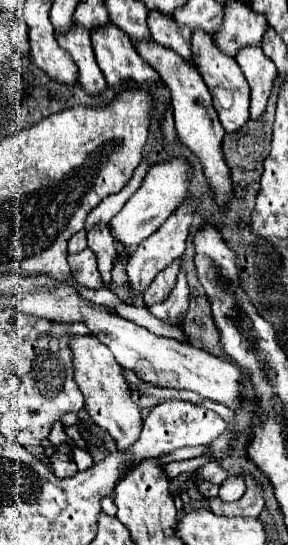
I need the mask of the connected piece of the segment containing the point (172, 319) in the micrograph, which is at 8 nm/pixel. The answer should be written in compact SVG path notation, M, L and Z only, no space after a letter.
M180 273L170 297L158 305L152 305L150 311L164 323L176 325L176 321L186 313L186 309L188 309L188 283L186 283L186 275Z

